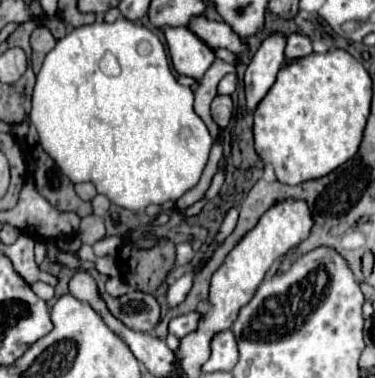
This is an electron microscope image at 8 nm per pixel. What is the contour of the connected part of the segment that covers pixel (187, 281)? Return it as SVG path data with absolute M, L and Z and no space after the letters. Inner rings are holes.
M188 271L180 279L170 283L170 289L168 289L168 295L166 295L168 307L174 307L174 305L178 305L186 299L186 295L188 295L192 283L194 283L194 275L196 275L196 271Z

